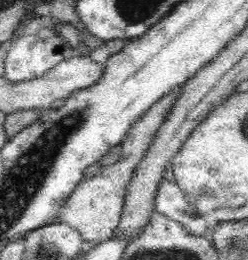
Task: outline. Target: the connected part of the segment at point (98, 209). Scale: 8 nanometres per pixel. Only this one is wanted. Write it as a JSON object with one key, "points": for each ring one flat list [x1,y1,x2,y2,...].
{"points":[[178,85,172,88,166,96,160,97,143,116,138,119,126,133,120,144,120,158,114,165,102,167,98,174,90,179,84,179,70,193,66,202,62,205,59,222,70,225,70,227,81,232,82,240,90,241,95,244,107,241,119,223,119,216,122,212,123,193,126,190,128,182,134,176,134,170,138,168,139,162,146,154,147,148,155,139,156,133,162,123,165,122,166,116,172,111,173,105,184,91,184,86]]}

